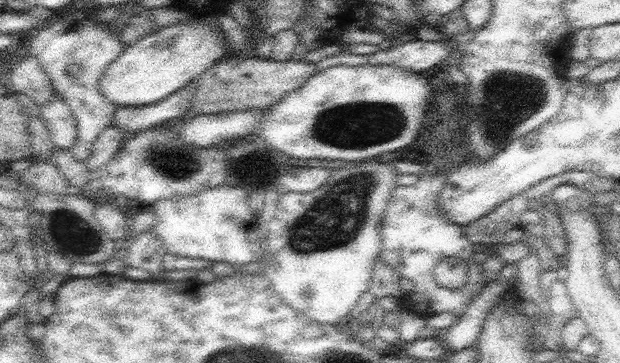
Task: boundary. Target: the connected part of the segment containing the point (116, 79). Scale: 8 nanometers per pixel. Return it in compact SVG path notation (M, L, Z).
M196 19L194 23L178 23L164 27L160 33L154 35L144 35L140 41L126 47L124 53L120 53L120 57L116 57L116 61L112 61L104 69L98 81L100 95L112 101L112 105L118 105L120 109L154 105L176 93L178 89L186 87L210 65L224 59L224 39L224 33L214 33L200 19Z

